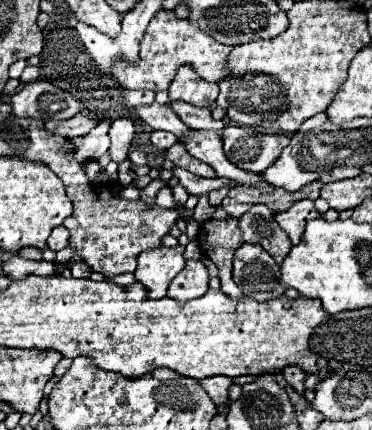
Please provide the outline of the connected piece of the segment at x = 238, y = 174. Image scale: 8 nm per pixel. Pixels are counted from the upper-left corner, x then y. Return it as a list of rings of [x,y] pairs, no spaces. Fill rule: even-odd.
[[[193,131],[189,137],[179,139],[179,141],[185,145],[185,149],[187,149],[189,155],[193,155],[195,159],[211,165],[217,171],[219,177],[239,181],[243,187],[257,187],[261,191],[273,191],[271,185],[265,185],[261,181],[261,175],[247,173],[247,171],[235,167],[225,157],[219,133],[213,133],[213,131]]]

